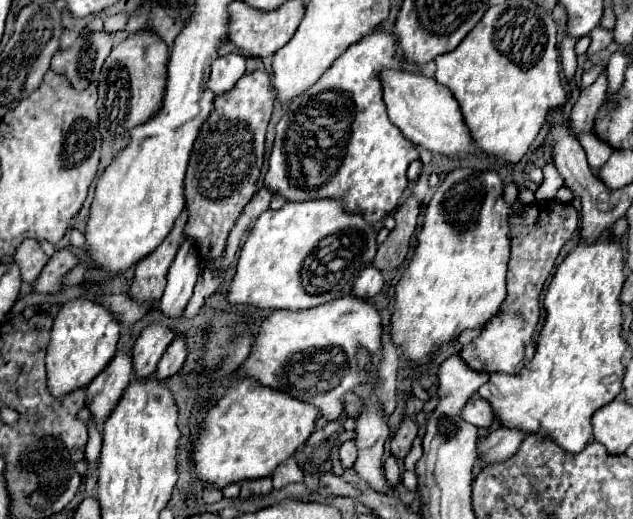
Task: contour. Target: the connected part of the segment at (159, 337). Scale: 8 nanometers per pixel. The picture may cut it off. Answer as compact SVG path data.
M152 324L136 340L136 348L132 348L132 368L134 378L146 380L152 378L156 364L160 362L164 350L174 340L172 330L166 324Z

